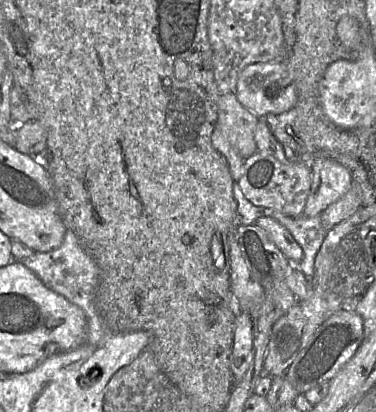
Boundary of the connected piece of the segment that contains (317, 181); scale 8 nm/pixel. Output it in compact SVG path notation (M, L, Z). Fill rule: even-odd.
M317 157L311 162L312 183L303 216L319 216L352 187L350 171L335 159Z

